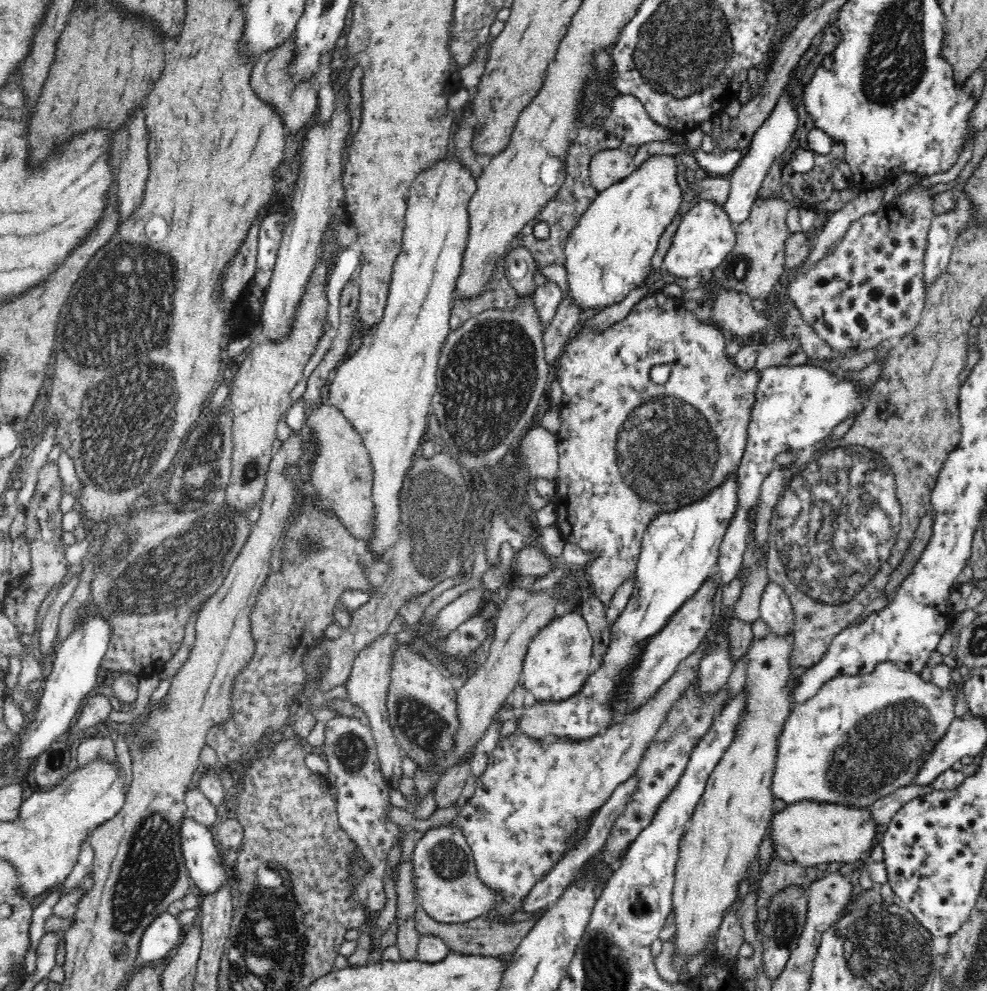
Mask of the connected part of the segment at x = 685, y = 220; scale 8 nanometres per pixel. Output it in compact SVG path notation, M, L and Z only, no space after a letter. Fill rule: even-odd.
M707 200L700 201L683 214L670 248L664 254L661 268L676 278L704 277L730 254L734 248L733 224L723 206Z

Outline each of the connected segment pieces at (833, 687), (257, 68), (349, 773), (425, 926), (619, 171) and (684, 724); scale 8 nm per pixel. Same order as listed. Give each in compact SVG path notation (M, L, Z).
M886 659L877 662L870 674L838 674L838 676L828 678L826 682L822 683L822 686L819 686L812 698L796 704L793 713L785 724L775 764L774 796L783 799L788 805L814 798L820 802L856 802L861 803L861 806L867 806L871 805L876 799L892 794L897 788L914 783L916 777L920 776L926 761L932 757L937 744L942 740L944 734L948 732L952 721L956 718L956 712L954 712L955 703L955 695L951 686L938 686L932 681L924 680L920 673L902 670L900 666L896 666L894 662Z
M291 40L284 46L263 54L263 57L253 64L250 76L248 76L248 83L250 83L250 89L254 91L254 96L258 97L262 104L274 109L274 113L282 121L285 138L300 134L318 114L316 108L319 105L317 87L314 84L302 85L298 88L298 85L291 84L290 80L287 80L286 72L283 72L287 55L290 54L290 46Z
M339 713L333 719L330 719L325 728L325 741L323 742L323 752L327 757L328 766L332 773L336 775L336 781L334 782L337 788L336 794L336 810L338 813L339 822L342 828L348 832L350 838L354 839L354 843L358 843L362 847L362 851L366 854L366 859L372 863L372 872L362 880L362 884L357 887L358 898L362 903L370 909L373 915L378 915L384 910L386 902L388 902L388 896L386 896L386 886L384 886L384 880L386 880L386 870L388 870L388 864L390 864L390 852L401 844L402 840L405 840L405 830L398 824L392 822L390 818L390 810L393 805L393 789L389 785L389 782L385 779L385 775L381 771L379 766L379 757L377 756L376 743L373 737L373 732L370 727L360 722L358 719L350 716L345 716L343 713Z
M419 906L415 913L415 925L418 932L422 934L437 934L441 936L451 948L453 952L459 952L464 955L480 955L481 957L497 957L500 954L508 954L514 952L522 937L528 934L533 923L540 920L551 906L546 906L540 911L537 911L532 918L526 922L504 922L492 921L487 917L476 918L476 920L452 923L438 922L432 915L426 913L422 906Z
M624 147L606 149L596 152L589 164L590 178L598 191L624 181L638 168Z
M692 687L687 690L687 693L679 701L675 702L668 720L661 726L652 746L646 750L645 756L637 768L639 774L641 774L639 791L631 798L628 808L616 821L612 834L607 840L608 848L615 856L616 852L622 851L625 845L636 839L641 830L652 822L658 802L666 799L678 782L678 778L682 774L684 766L686 766L686 758L690 754L690 748L698 742L698 736L706 732L706 726L710 724L710 718L727 703L725 689L722 688L718 695L711 698L707 707L698 705L698 701L694 699Z

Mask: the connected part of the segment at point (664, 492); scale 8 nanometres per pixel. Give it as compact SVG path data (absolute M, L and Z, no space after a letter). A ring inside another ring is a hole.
M658 290L656 293L649 297L643 297L640 299L633 307L632 310L626 315L626 318L623 318L618 324L612 326L612 328L606 329L606 332L602 334L596 335L594 333L580 333L569 341L567 347L565 347L564 354L560 357L560 370L558 370L558 374L560 374L560 385L564 390L564 395L562 399L562 403L560 405L560 410L558 411L560 419L561 419L561 428L560 434L558 434L558 453L559 453L559 468L557 472L557 482L556 482L556 494L554 494L553 505L556 507L557 515L556 515L556 524L555 527L560 532L560 536L562 540L565 542L570 542L570 544L576 544L582 552L588 552L588 556L592 554L592 558L586 562L584 565L585 572L590 574L591 576L591 584L595 590L595 594L598 598L601 598L604 602L606 602L606 606L608 605L610 599L613 597L613 594L616 592L616 589L619 585L624 584L626 580L630 580L635 574L635 570L637 567L637 562L639 560L639 552L641 548L641 542L643 537L645 536L646 530L649 529L650 524L658 518L662 513L674 513L678 509L684 509L686 506L696 505L698 502L704 500L714 492L714 490L720 489L724 486L725 482L731 479L731 476L735 474L736 469L738 468L740 458L742 458L742 454L747 445L747 427L748 422L750 421L750 410L752 410L752 405L754 405L755 400L755 389L759 380L759 375L757 374L757 370L752 370L750 372L742 372L740 371L735 364L733 363L732 358L726 355L724 351L724 341L726 339L726 335L724 332L718 328L716 325L699 323L694 315L690 313L690 311L684 308L682 305L682 301L679 300L678 297L670 297L666 296L662 290ZM666 364L671 367L671 376L669 380L663 385L656 385L651 381L649 377L652 368L655 365Z

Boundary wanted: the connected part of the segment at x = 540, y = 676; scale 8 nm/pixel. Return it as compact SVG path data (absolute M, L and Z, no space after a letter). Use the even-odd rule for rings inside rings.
M570 609L552 618L529 644L523 664L522 683L533 698L568 698L582 688L590 674L594 638L581 612Z

